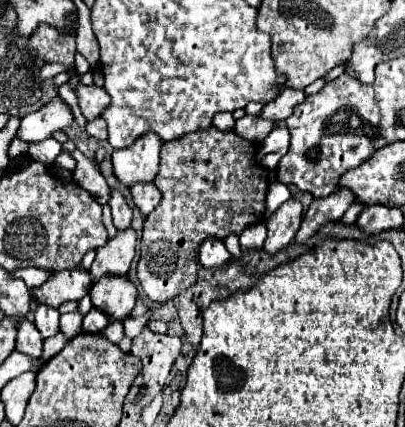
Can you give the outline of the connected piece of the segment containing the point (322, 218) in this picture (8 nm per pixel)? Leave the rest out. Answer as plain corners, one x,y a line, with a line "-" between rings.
338,189
336,193
324,197
324,199
314,199
310,209
306,211
306,217
302,219
302,225
294,237
294,243
306,245
316,231
330,221
338,221
344,211
352,205
352,193
348,189

